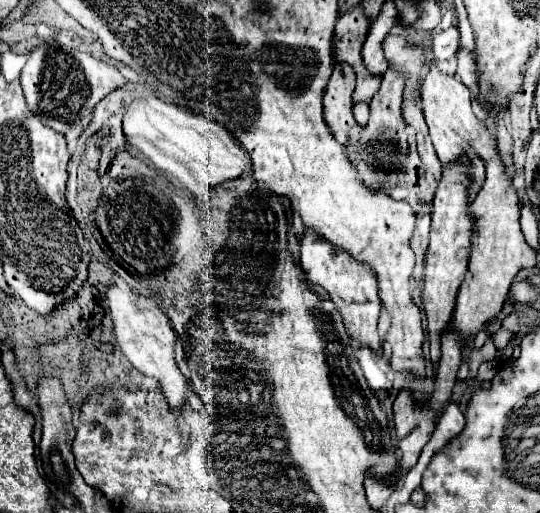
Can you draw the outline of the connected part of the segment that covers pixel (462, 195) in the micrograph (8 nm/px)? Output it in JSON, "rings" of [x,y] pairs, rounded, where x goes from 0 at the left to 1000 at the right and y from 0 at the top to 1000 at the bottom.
{"rings":[[[861,312],[850,320],[831,320],[820,331],[806,386],[802,386],[802,437],[798,437],[798,476],[787,499],[787,542],[783,542],[783,604],[791,612],[791,643],[798,667],[798,706],[802,717],[817,698],[817,651],[831,639],[839,624],[846,565],[865,534],[869,491],[872,491],[872,448],[876,429],[865,413],[865,339]]]}

